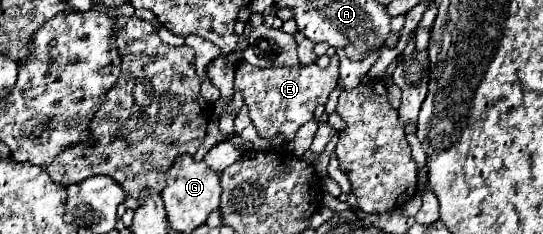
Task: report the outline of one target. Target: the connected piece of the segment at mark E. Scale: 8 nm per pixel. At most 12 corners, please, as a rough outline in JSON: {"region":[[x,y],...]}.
{"region":[[236,66],[256,132],[290,142],[338,84],[330,66]]}

